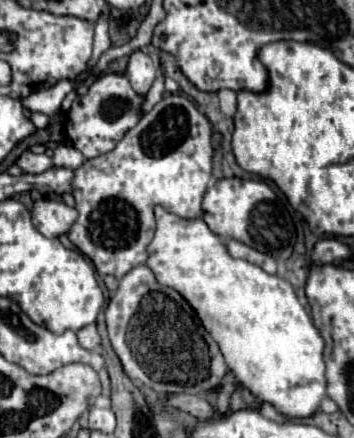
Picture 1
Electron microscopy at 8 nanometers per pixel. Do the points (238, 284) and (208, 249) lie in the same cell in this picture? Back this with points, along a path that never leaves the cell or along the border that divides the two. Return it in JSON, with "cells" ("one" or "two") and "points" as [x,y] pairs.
{"cells":"one","points":[[232,288],[228,278]]}

